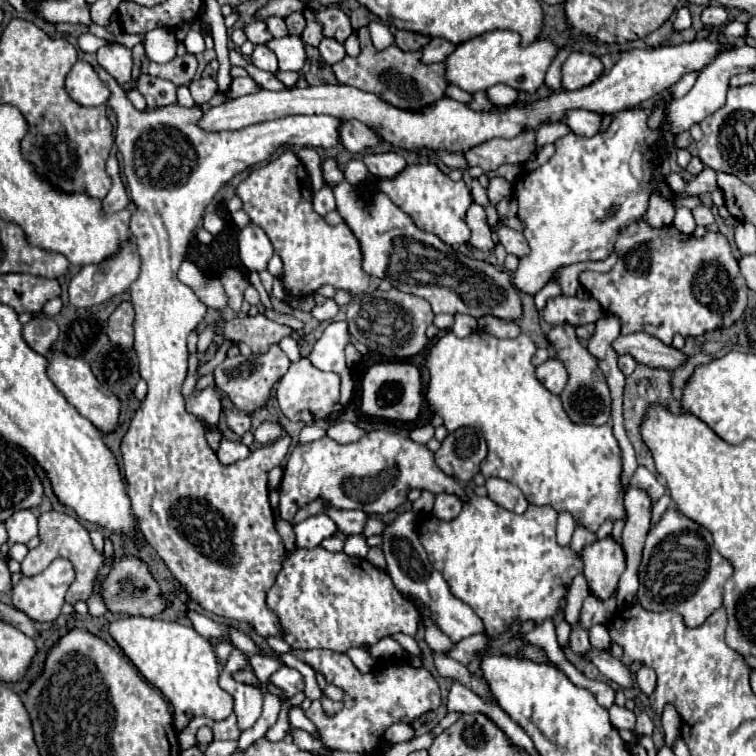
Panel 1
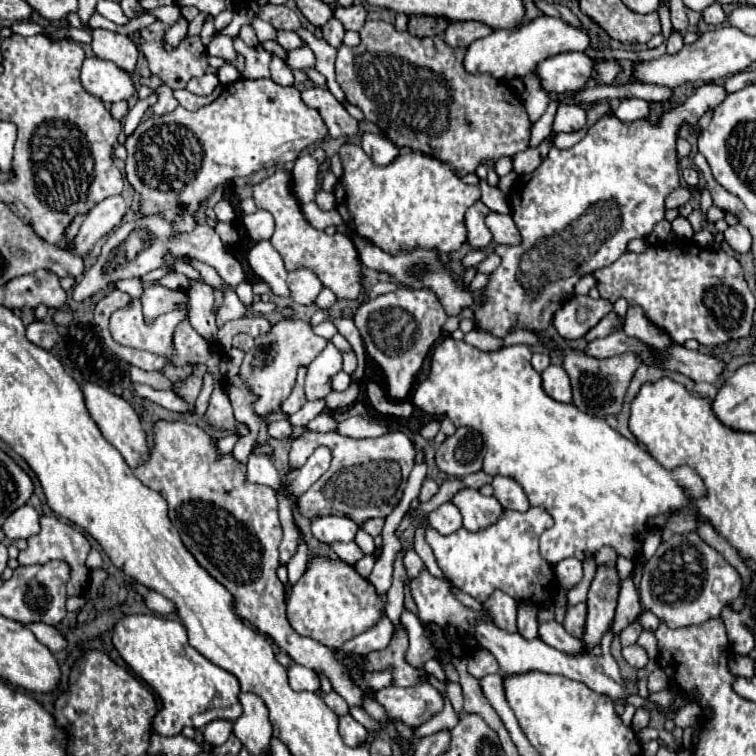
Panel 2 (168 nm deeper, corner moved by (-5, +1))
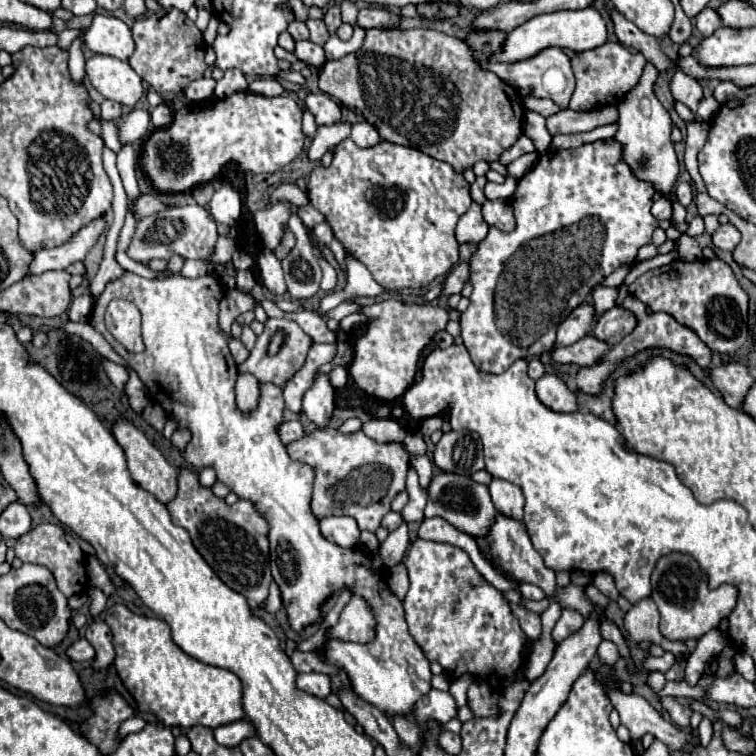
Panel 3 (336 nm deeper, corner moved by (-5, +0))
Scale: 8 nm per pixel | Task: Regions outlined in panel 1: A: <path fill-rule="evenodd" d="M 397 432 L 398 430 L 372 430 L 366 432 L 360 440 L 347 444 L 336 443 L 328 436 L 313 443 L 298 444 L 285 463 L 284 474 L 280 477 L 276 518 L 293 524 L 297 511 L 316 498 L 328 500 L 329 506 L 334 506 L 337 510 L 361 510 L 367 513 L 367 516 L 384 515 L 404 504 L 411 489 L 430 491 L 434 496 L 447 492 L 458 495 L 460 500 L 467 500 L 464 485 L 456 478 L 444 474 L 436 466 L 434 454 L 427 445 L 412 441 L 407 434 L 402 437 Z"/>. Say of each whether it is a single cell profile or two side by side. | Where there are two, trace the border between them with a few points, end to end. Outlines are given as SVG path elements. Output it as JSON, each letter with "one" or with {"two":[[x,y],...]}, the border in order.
{"A":"one"}

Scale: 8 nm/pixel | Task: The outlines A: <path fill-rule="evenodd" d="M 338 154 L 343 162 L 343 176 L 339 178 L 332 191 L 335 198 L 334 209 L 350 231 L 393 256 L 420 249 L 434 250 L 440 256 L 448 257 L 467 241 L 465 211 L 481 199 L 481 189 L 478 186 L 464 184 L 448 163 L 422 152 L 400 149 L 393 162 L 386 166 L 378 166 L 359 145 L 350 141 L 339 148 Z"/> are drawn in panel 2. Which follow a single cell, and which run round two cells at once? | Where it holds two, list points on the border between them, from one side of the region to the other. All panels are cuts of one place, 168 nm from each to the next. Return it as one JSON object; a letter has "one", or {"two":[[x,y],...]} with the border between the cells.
{"A":"one"}

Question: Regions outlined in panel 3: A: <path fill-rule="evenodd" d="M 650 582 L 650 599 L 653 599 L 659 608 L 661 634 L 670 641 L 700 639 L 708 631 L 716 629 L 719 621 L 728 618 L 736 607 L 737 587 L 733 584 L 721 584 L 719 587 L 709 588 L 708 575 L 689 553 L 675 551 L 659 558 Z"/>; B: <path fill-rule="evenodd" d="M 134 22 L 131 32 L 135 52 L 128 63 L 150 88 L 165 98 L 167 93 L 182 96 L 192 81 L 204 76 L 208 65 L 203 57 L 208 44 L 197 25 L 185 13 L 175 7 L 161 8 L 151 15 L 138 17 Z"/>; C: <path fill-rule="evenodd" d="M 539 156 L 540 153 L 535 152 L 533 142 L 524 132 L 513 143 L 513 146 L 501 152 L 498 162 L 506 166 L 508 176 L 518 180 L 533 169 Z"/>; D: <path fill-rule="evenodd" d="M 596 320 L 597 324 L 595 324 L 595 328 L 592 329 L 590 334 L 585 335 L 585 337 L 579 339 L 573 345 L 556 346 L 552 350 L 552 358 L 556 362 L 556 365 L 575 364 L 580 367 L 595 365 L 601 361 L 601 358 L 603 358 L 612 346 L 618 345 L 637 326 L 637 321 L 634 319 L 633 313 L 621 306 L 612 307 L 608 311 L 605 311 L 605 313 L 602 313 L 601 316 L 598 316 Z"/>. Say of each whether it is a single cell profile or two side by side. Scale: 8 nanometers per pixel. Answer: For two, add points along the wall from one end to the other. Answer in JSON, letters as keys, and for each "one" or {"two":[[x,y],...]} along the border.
{"A":"one","B":"one","C":{"two":[[534,152],[527,151],[506,166]]},"D":{"two":[[590,333],[604,340],[610,347]]}}

